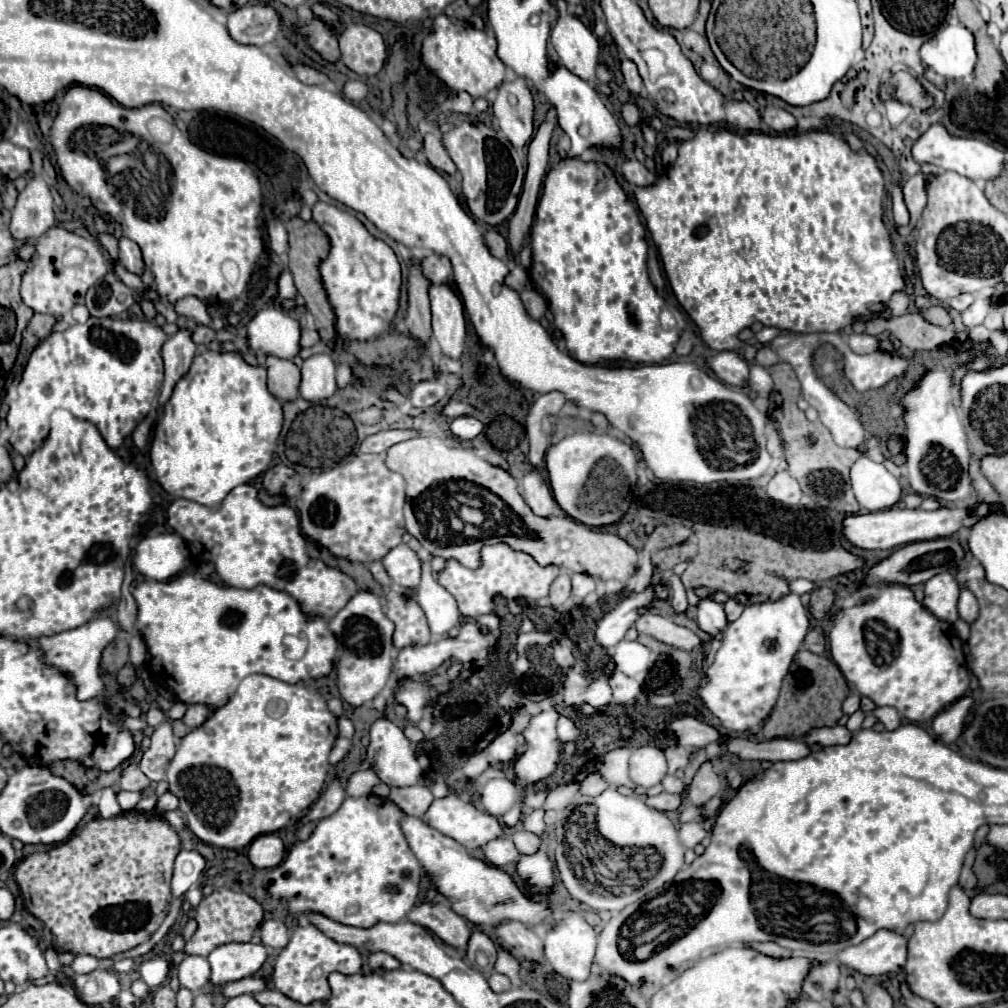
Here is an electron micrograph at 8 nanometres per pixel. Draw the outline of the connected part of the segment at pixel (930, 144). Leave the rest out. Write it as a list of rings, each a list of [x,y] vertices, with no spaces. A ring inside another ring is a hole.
[[[935,122],[933,126],[929,126],[929,130],[925,134],[921,134],[921,138],[913,144],[911,154],[913,154],[915,162],[919,162],[919,164],[927,162],[927,164],[939,166],[943,170],[953,170],[971,180],[997,178],[1001,174],[1001,166],[1005,164],[1005,156],[995,146],[991,146],[983,140],[977,140],[977,138],[953,136],[947,132],[947,128],[941,122]]]

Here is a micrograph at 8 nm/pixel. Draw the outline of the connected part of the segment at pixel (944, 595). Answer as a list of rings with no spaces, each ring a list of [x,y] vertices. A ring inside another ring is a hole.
[[[941,572],[925,582],[923,606],[929,608],[937,618],[949,620],[951,624],[959,618],[957,596],[961,592],[955,576],[951,572]]]

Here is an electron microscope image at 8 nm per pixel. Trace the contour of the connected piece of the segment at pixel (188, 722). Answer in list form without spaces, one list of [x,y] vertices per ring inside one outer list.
[[[189,704],[187,706],[187,712],[183,716],[183,722],[187,728],[197,728],[197,724],[203,724],[205,722],[205,716],[209,716],[209,708],[203,706],[203,704]]]

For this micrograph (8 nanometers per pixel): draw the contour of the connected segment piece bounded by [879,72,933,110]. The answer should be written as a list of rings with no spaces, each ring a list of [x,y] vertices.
[[[897,72],[893,74],[879,90],[881,94],[881,100],[891,100],[891,98],[897,98],[901,102],[909,102],[911,106],[917,106],[921,110],[927,110],[933,106],[933,98],[923,90],[919,88],[919,82],[909,76],[907,72]]]

